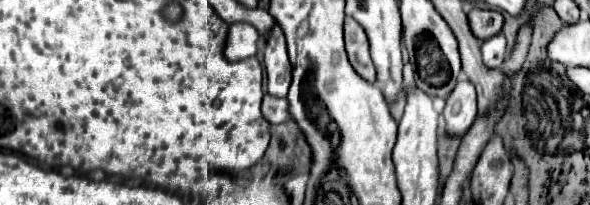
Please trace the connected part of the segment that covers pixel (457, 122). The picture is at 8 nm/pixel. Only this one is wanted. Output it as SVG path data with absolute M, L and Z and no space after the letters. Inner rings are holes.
M459 80L451 96L447 98L445 110L443 110L447 132L461 136L465 134L475 118L477 118L477 104L475 104L475 88L469 80Z

